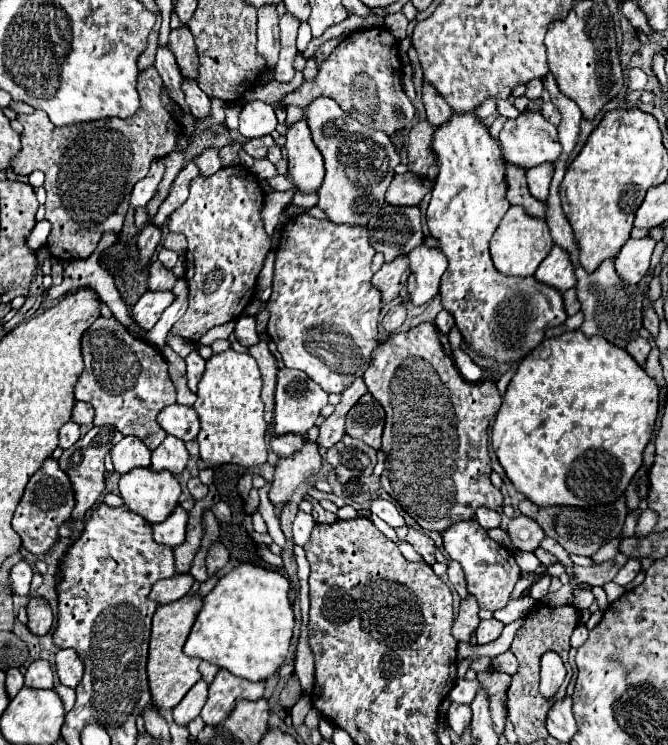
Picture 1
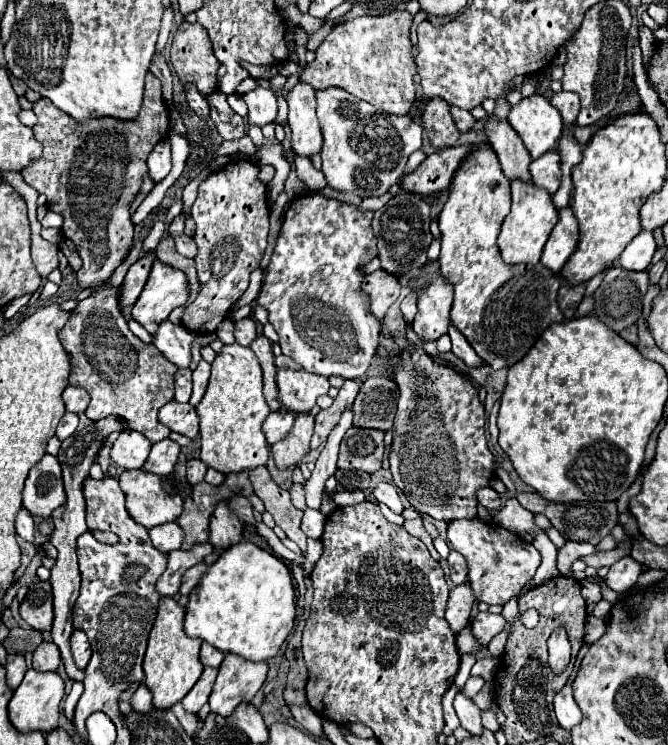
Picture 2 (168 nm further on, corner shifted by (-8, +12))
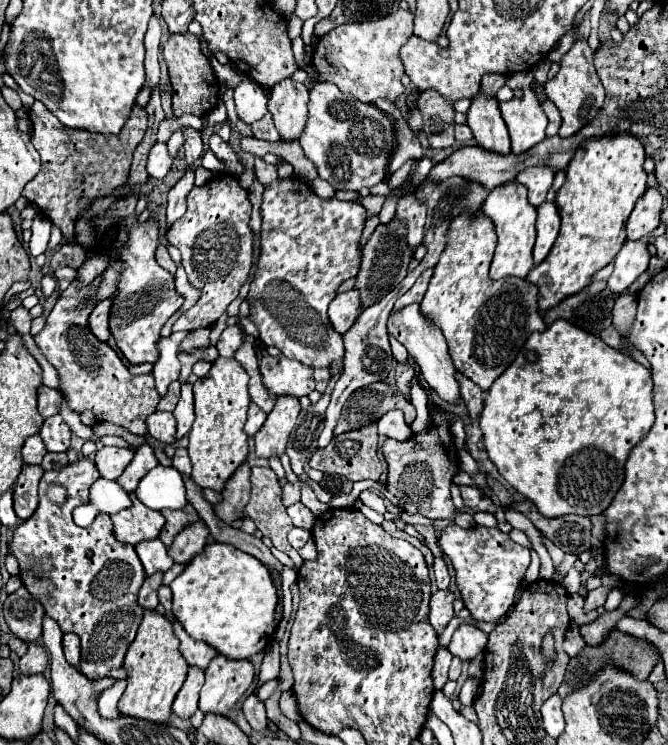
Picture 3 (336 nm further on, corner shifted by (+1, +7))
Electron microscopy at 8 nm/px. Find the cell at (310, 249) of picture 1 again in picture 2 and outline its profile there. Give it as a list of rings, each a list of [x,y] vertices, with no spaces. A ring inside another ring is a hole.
[[[303,194],[303,196],[297,196],[289,204],[289,208],[285,212],[283,226],[281,226],[281,234],[277,238],[275,252],[273,252],[271,262],[267,266],[265,280],[263,280],[263,288],[261,288],[261,294],[257,296],[257,302],[269,312],[269,322],[273,324],[275,332],[279,334],[279,344],[281,344],[283,354],[285,356],[291,356],[297,364],[301,364],[303,368],[307,368],[313,374],[319,374],[319,376],[325,376],[325,378],[329,378],[329,376],[341,376],[345,380],[347,378],[361,378],[367,372],[367,368],[371,366],[373,356],[377,354],[379,336],[381,336],[381,320],[371,314],[371,310],[369,310],[369,296],[361,290],[361,284],[363,284],[363,278],[365,278],[363,266],[369,264],[373,258],[377,258],[377,238],[373,234],[371,220],[373,220],[373,212],[371,210],[359,210],[357,206],[341,204],[341,202],[331,200],[331,198],[325,198],[321,194]]]

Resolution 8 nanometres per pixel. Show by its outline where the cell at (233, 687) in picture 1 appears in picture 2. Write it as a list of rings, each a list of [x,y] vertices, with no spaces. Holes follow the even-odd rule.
[[[225,654],[219,676],[209,696],[211,712],[229,716],[239,702],[251,702],[267,678],[265,662],[249,662],[237,654]]]

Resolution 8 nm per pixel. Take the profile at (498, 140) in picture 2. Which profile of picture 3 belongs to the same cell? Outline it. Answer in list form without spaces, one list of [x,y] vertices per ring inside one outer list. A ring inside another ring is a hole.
[[[476,93],[472,97],[472,105],[468,109],[468,127],[474,133],[474,139],[480,147],[508,155],[510,153],[510,137],[506,123],[498,109],[498,99],[486,93]]]

